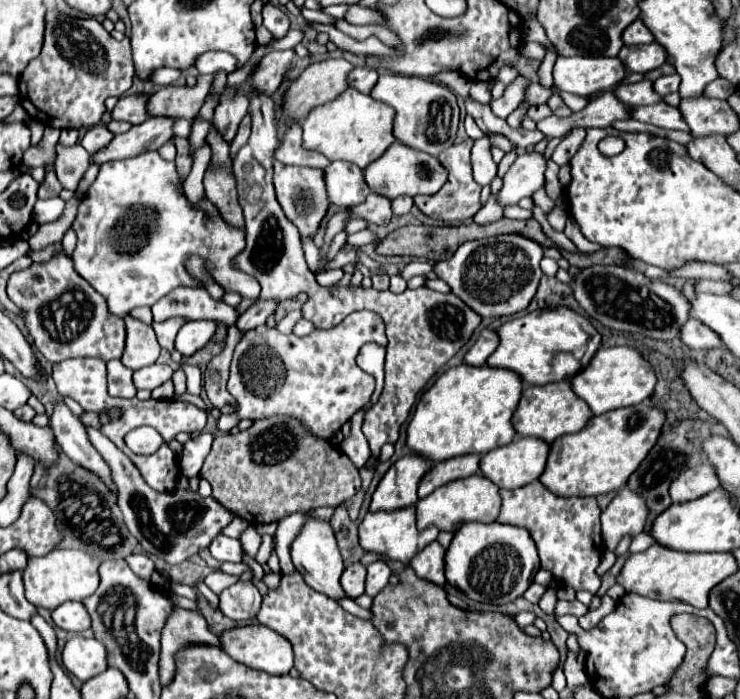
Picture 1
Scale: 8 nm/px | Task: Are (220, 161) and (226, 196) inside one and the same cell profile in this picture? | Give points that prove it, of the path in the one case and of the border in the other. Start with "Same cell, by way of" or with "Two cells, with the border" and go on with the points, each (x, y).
Same cell, by way of (220, 179)

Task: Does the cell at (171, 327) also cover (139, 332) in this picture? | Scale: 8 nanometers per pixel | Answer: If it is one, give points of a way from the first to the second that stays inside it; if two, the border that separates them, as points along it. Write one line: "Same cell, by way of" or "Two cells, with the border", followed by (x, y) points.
Two cells, with the border (151, 326), (154, 329), (154, 332), (156, 332), (156, 336), (158, 337), (158, 342), (160, 343), (161, 349)

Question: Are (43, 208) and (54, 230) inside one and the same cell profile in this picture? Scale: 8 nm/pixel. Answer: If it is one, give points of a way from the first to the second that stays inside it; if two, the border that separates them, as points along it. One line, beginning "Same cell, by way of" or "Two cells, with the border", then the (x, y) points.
Two cells, with the border (38, 224), (50, 223), (57, 220), (64, 211), (65, 203)

